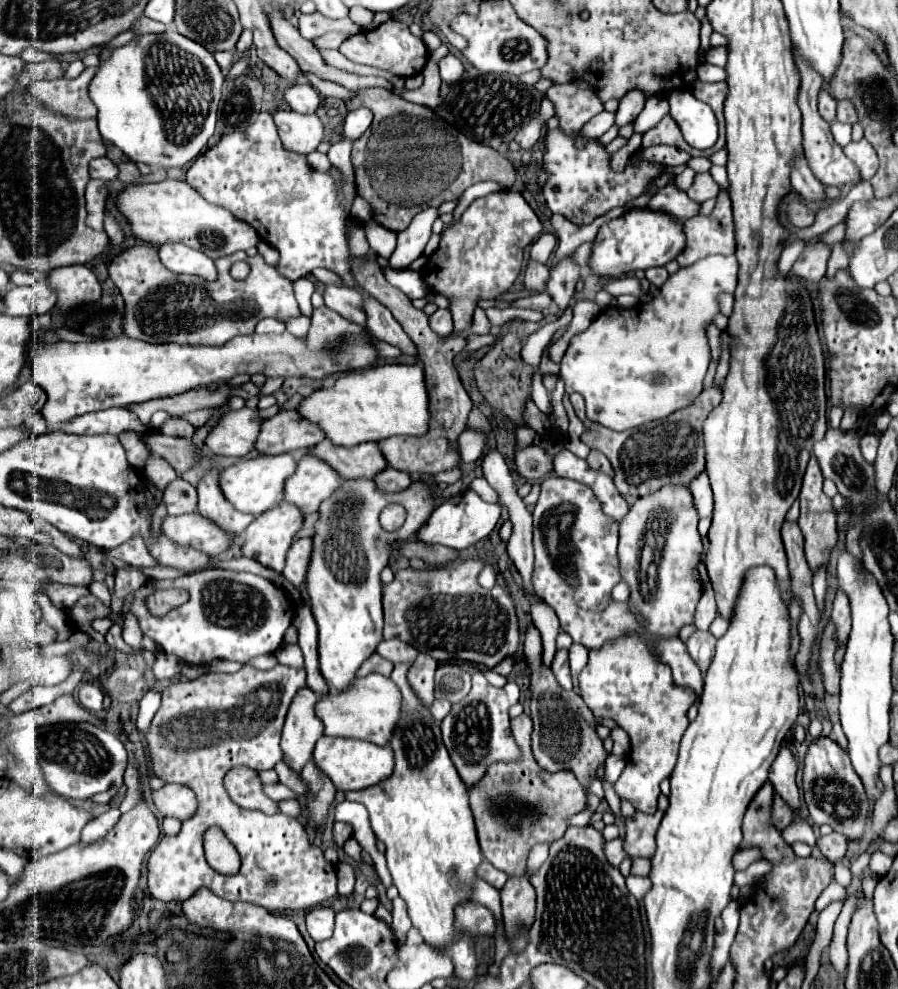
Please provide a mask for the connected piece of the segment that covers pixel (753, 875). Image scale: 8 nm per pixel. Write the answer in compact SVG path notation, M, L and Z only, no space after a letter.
M765 860L754 862L746 870L735 873L734 883L740 888L748 884L754 884L770 870L771 865L769 862Z

